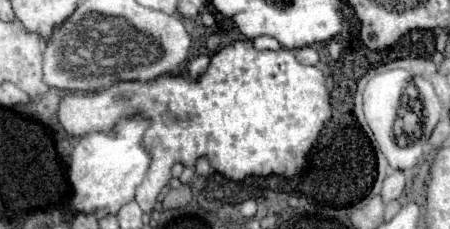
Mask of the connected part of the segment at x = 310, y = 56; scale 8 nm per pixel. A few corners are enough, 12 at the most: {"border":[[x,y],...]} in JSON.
{"border":[[314,48],[294,50],[300,64],[318,64]]}

